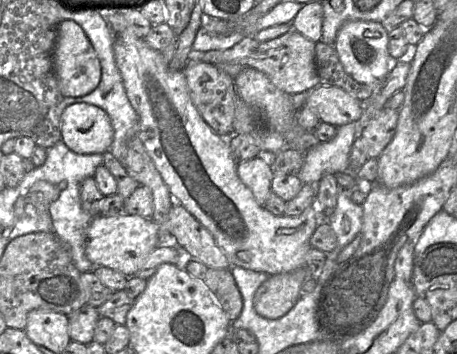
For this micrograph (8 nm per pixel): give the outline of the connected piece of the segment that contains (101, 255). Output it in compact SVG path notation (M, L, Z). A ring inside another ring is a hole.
M124 212L112 217L97 215L87 228L85 255L96 267L108 267L131 277L143 267L144 261L159 243L158 228L150 218Z

